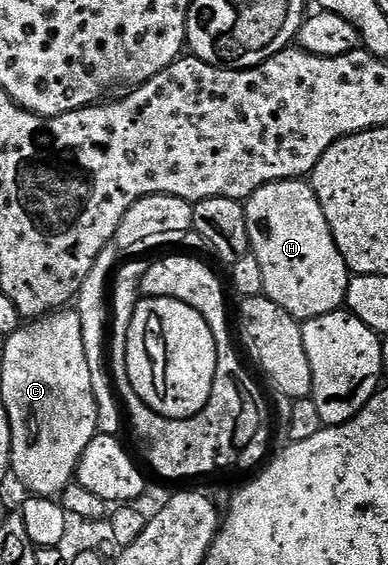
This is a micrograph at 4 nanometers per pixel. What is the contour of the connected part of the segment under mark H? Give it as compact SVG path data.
M285 179L279 183L269 183L256 189L256 193L252 193L250 198L245 200L244 206L250 250L256 261L260 261L260 270L264 276L262 294L276 301L280 309L284 309L299 321L315 319L324 313L339 310L346 302L346 290L352 272L332 237L332 229L324 217L324 209L320 209L320 201L309 182L302 179Z

